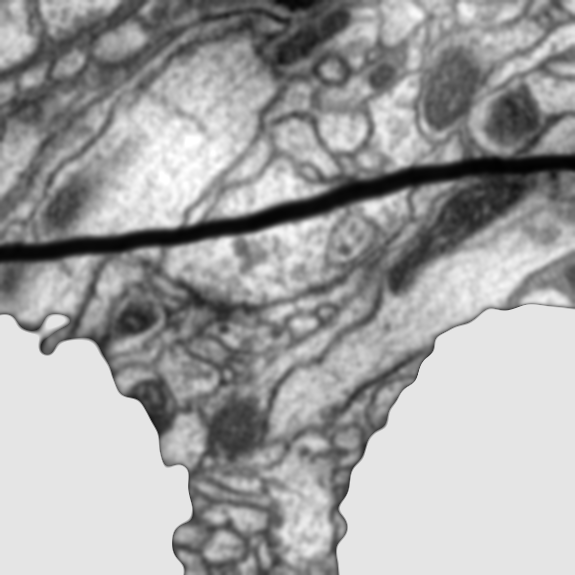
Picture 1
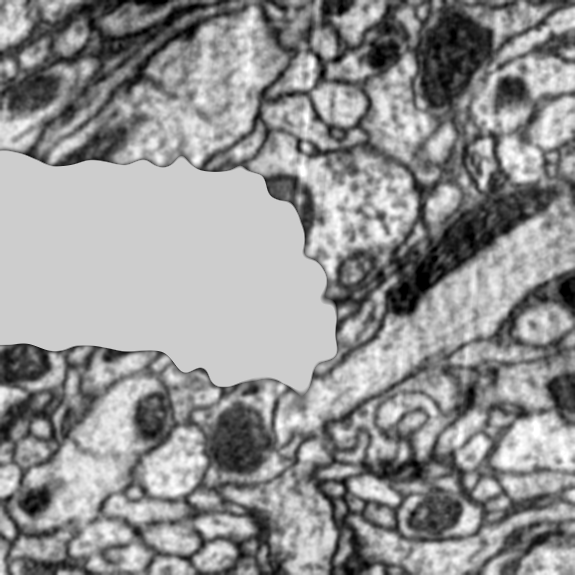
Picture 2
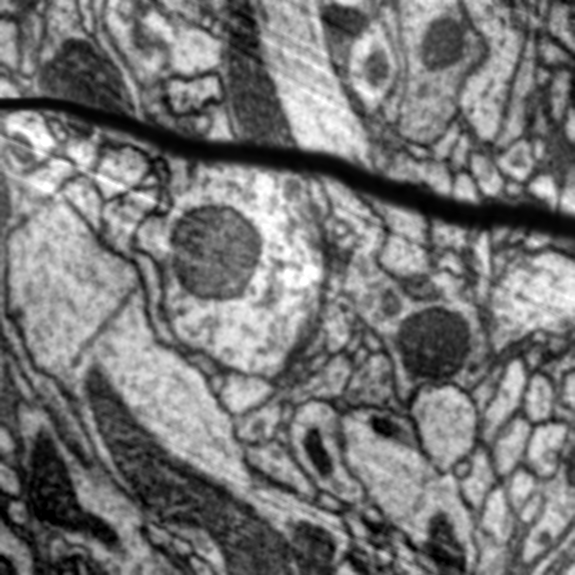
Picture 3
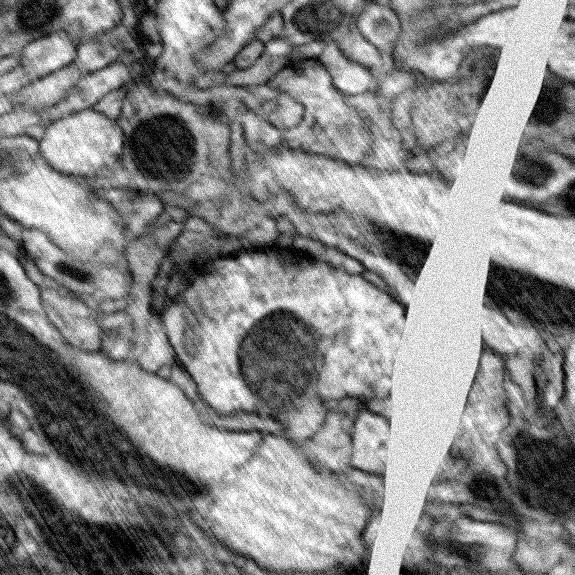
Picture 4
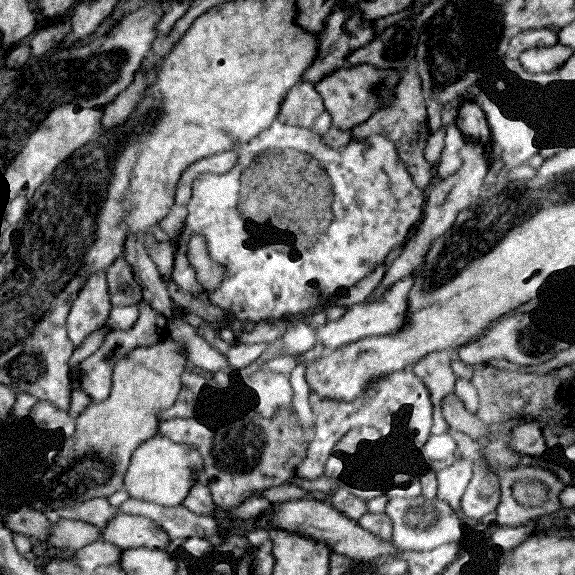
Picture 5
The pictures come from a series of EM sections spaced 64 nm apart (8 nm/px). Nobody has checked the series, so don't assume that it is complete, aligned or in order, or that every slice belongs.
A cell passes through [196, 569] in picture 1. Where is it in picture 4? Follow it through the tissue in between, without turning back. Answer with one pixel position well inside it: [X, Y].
[42, 56]

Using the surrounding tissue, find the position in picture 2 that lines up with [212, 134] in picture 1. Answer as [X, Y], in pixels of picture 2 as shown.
[209, 115]

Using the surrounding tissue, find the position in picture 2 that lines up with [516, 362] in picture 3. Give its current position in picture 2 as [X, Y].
[235, 526]

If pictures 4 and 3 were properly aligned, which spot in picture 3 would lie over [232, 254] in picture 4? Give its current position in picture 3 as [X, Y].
[323, 291]

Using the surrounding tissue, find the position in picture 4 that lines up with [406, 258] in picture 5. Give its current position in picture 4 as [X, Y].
[382, 272]

